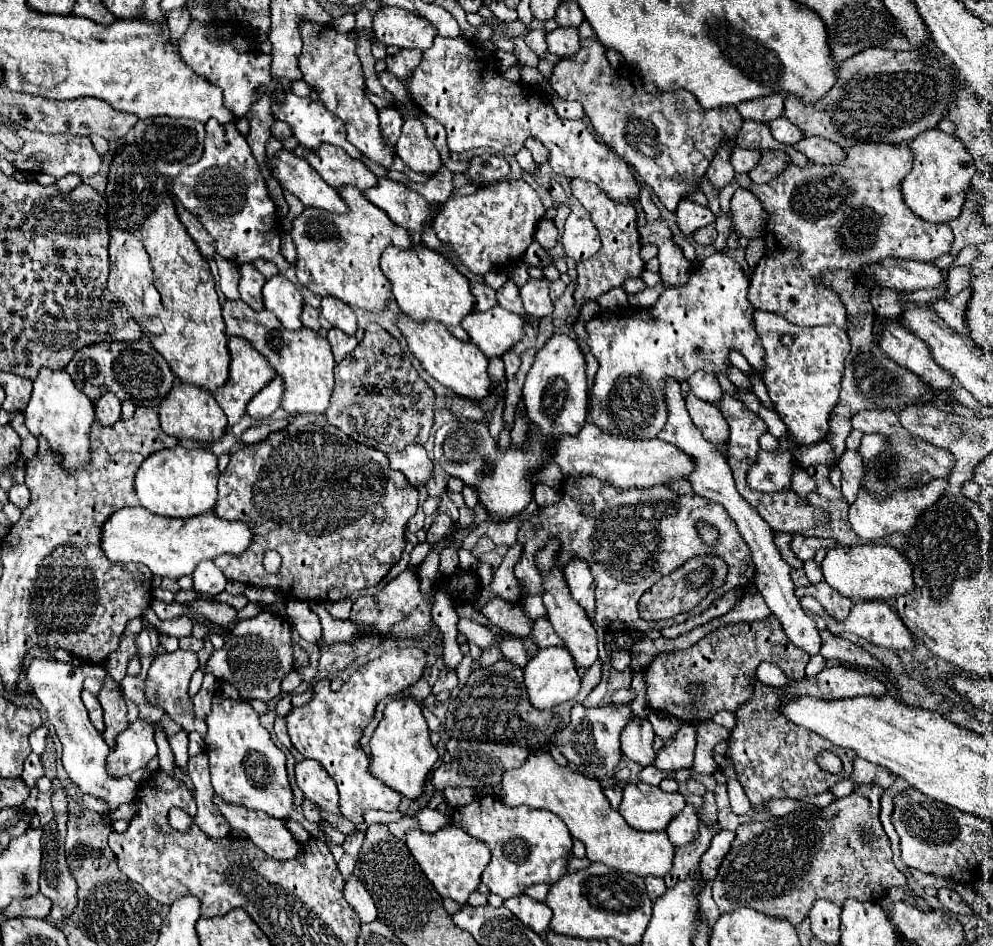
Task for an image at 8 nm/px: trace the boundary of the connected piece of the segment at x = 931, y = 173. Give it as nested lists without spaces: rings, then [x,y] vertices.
[[[939,129],[925,131],[917,135],[911,143],[913,149],[913,169],[903,179],[903,199],[907,207],[921,219],[931,223],[949,223],[961,213],[961,207],[967,197],[969,179],[975,173],[973,157],[965,149],[965,145],[953,135],[941,133]]]

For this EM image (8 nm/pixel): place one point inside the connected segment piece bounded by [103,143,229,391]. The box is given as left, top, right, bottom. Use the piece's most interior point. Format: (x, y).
(182, 315)

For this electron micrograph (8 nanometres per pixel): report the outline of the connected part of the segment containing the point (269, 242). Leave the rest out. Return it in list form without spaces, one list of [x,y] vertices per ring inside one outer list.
[[[211,119],[205,123],[205,129],[207,137],[203,157],[195,165],[185,167],[173,179],[173,195],[215,239],[215,247],[221,257],[239,265],[255,259],[267,259],[277,265],[279,273],[285,273],[291,265],[279,249],[281,221],[275,215],[275,203],[267,193],[265,179],[245,137],[235,129],[233,121],[221,125]]]

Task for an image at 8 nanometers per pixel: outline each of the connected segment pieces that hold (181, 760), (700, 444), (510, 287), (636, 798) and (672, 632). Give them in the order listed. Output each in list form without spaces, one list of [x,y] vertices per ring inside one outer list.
[[[181,729],[175,737],[171,737],[169,739],[169,745],[171,745],[171,749],[173,749],[173,753],[175,753],[175,761],[177,761],[177,765],[185,765],[185,769],[187,769],[187,745],[189,745],[189,739],[187,739],[187,731],[185,729]]]
[[[673,379],[667,381],[667,407],[669,407],[669,419],[665,423],[665,427],[657,433],[657,439],[665,441],[665,443],[671,443],[675,445],[677,449],[681,449],[683,453],[687,453],[689,457],[693,457],[693,473],[689,473],[689,483],[691,483],[691,489],[701,495],[701,497],[707,497],[715,503],[721,503],[727,513],[737,521],[737,527],[739,527],[739,533],[741,537],[745,539],[745,543],[749,545],[749,549],[753,551],[753,561],[757,565],[757,575],[755,575],[755,587],[757,591],[763,595],[765,603],[769,605],[771,613],[781,621],[787,637],[793,641],[793,645],[797,645],[799,649],[803,649],[805,653],[809,655],[817,655],[819,649],[821,649],[821,637],[819,637],[819,631],[817,631],[817,625],[815,621],[801,609],[799,605],[799,599],[795,597],[795,587],[793,587],[793,581],[791,581],[791,567],[781,559],[775,543],[773,543],[773,531],[769,529],[769,525],[765,523],[765,519],[739,495],[737,487],[735,487],[735,481],[733,481],[733,475],[731,475],[731,467],[727,465],[723,453],[719,453],[707,439],[703,439],[701,431],[693,425],[689,413],[687,413],[687,407],[685,407],[685,401],[681,397],[681,385]]]
[[[507,279],[505,285],[497,291],[497,303],[503,309],[507,309],[511,313],[517,313],[517,315],[525,317],[525,321],[529,321],[527,311],[523,309],[523,301],[521,301],[521,295],[519,295],[519,287],[511,279]]]
[[[627,783],[619,813],[637,831],[665,831],[671,819],[685,807],[681,793],[663,793],[649,783]]]
[[[685,621],[685,623],[681,623],[681,625],[671,625],[671,627],[661,629],[661,635],[663,635],[665,639],[675,639],[675,637],[687,633],[687,631],[689,631],[689,627],[687,627],[687,621]]]

